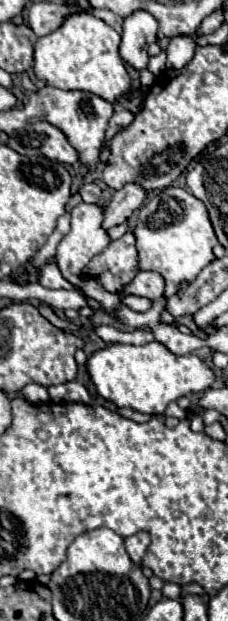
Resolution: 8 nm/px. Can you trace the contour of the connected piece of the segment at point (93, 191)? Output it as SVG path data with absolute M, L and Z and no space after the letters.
M94 182L83 185L79 189L82 200L86 203L97 203L102 195L102 190Z

